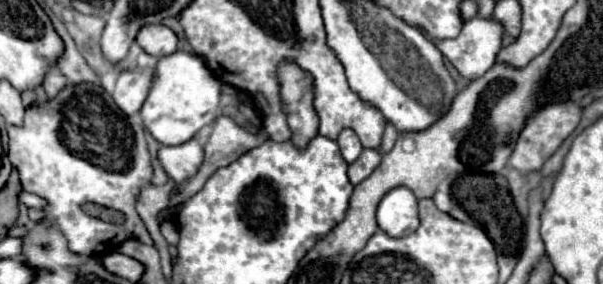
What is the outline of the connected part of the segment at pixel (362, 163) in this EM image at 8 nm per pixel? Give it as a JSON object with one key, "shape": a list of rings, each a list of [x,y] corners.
{"shape":[[[363,150],[361,156],[353,164],[349,164],[349,180],[353,186],[357,186],[365,176],[367,176],[367,150]]]}

